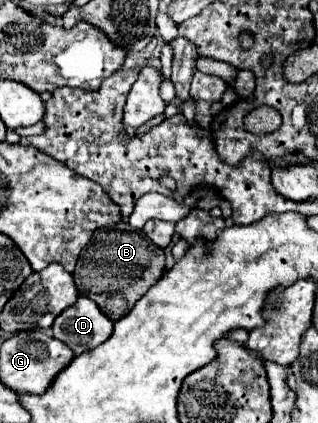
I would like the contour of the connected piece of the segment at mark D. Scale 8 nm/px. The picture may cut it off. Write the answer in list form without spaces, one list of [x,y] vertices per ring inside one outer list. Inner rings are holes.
[[[80,296],[76,304],[68,306],[54,320],[52,332],[54,332],[54,338],[70,346],[72,352],[82,354],[110,338],[112,320],[100,312],[96,302]]]

